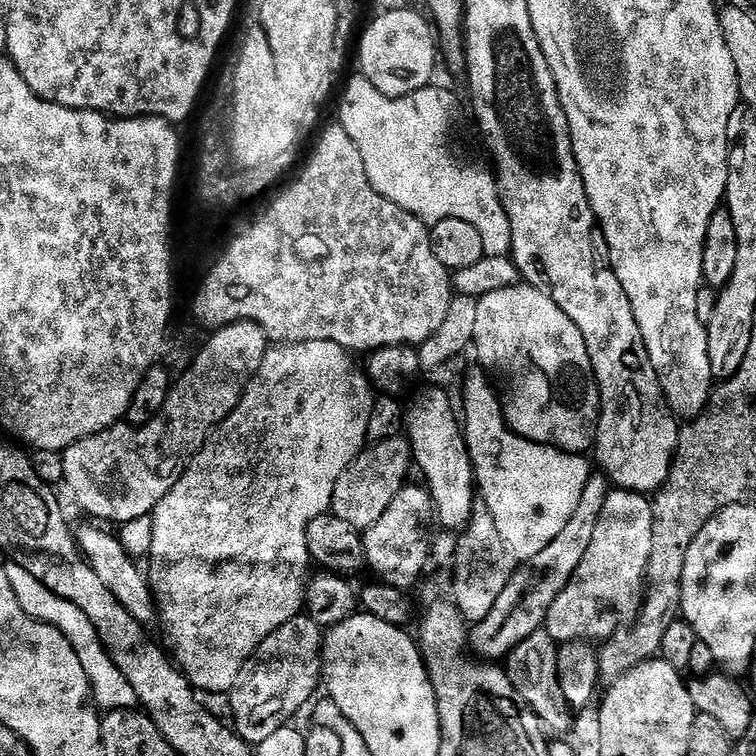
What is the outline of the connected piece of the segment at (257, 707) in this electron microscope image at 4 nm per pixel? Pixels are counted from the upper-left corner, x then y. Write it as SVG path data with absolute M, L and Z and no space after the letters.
M306 614L290 618L286 626L278 626L270 638L260 643L256 653L242 666L238 682L234 682L232 691L226 696L232 707L231 723L236 735L248 745L257 746L287 725L291 716L317 695L316 687L319 689L322 684L323 643L324 632L320 625Z

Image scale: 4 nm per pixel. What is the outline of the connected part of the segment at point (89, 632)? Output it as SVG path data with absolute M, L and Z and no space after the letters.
M8 562L3 567L6 570L6 578L9 579L10 586L18 598L20 609L32 619L40 620L42 623L60 630L72 644L79 662L82 664L82 670L85 671L87 680L92 684L93 705L104 712L117 712L123 708L135 709L138 701L134 694L134 686L130 686L130 682L126 682L126 678L123 677L122 670L118 670L114 666L110 654L102 646L102 642L94 630L94 626L90 626L90 618L86 618L86 614L82 610L78 610L78 606L74 606L74 602L66 602L62 598L58 598L58 594L46 590L46 586L42 582L38 582L38 578L34 578L34 574L22 570L22 566Z

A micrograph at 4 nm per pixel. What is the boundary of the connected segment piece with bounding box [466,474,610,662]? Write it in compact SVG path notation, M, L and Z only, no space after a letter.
M603 474L589 475L586 490L582 490L582 498L578 502L570 522L558 533L558 538L546 546L546 550L534 554L534 558L523 561L513 572L510 582L506 582L506 590L494 602L494 610L482 618L482 622L471 625L467 647L473 657L484 662L500 662L507 658L518 646L518 642L526 642L530 634L541 631L547 625L548 611L554 606L554 598L562 594L566 582L578 570L578 562L590 550L590 541L594 539L594 526L598 526L598 514L606 502L610 491L610 481Z

